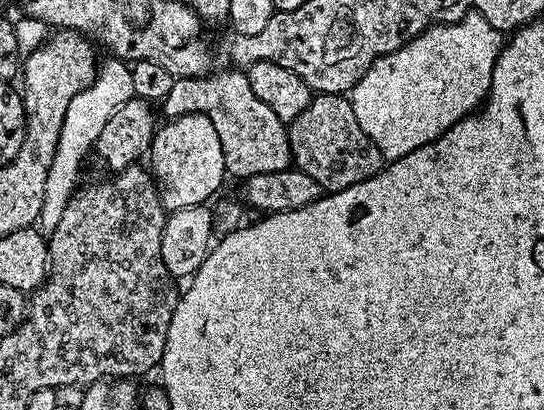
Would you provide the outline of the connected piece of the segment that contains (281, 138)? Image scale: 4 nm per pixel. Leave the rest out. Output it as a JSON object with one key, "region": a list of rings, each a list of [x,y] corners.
{"region":[[[223,69],[212,71],[201,77],[181,77],[173,83],[173,91],[165,95],[161,102],[164,118],[174,119],[190,113],[200,113],[213,123],[213,131],[217,131],[217,139],[221,139],[221,155],[225,155],[225,167],[230,176],[244,179],[253,175],[263,175],[266,172],[279,172],[292,168],[291,148],[287,125],[277,119],[277,115],[267,104],[261,103],[257,95],[253,95],[253,87],[249,87],[246,72],[240,69]]]}

